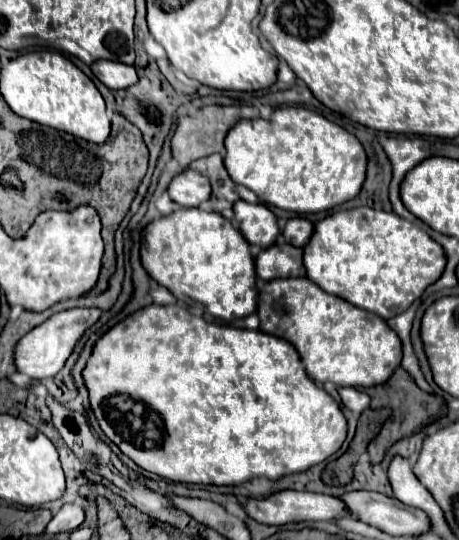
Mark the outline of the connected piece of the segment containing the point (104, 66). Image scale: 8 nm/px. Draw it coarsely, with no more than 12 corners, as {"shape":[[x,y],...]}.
{"shape":[[97,60],[91,70],[111,90],[139,80],[135,66]]}

